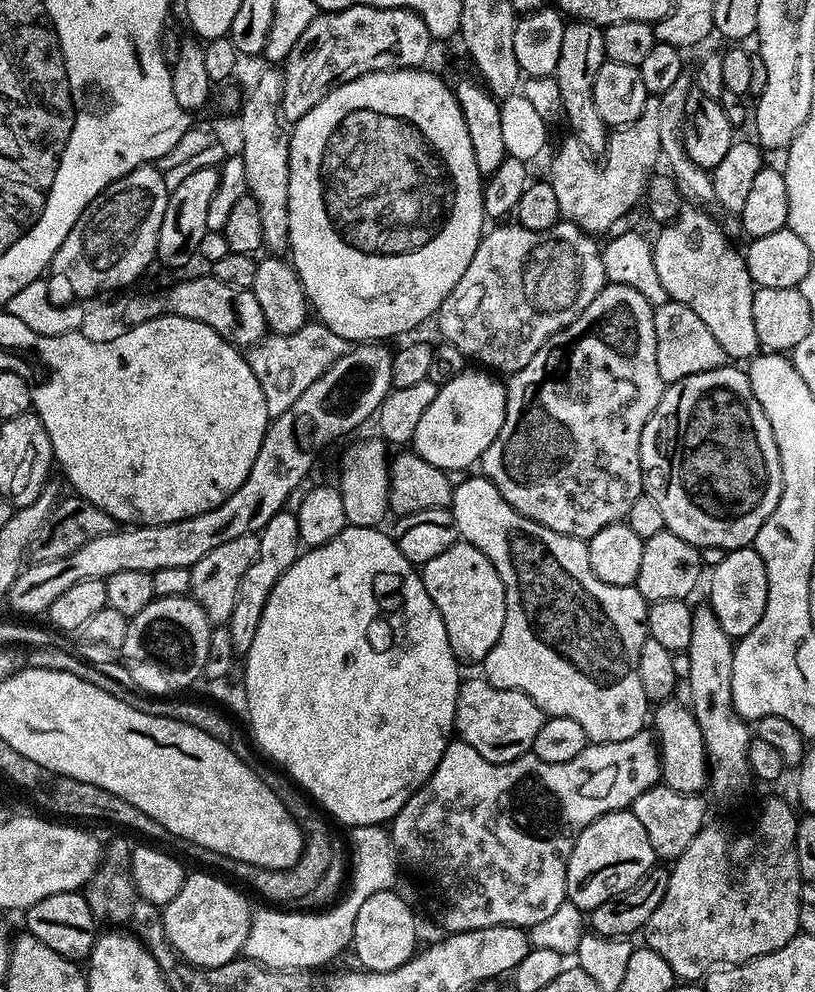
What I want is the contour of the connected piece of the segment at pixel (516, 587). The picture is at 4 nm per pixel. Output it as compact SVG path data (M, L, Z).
M483 474L472 476L469 480L457 483L452 489L452 503L450 511L459 539L466 544L473 544L498 570L498 578L502 578L504 597L506 598L506 618L502 626L502 634L498 634L498 642L490 654L482 661L483 679L489 680L494 686L502 690L518 691L526 694L533 702L540 707L548 716L561 716L562 718L574 718L582 730L586 730L589 741L594 744L609 744L610 742L626 742L626 738L634 738L640 732L645 731L650 720L650 702L646 698L646 690L642 690L642 678L638 678L638 660L642 654L642 646L650 639L648 635L648 605L649 601L642 598L642 594L635 586L610 586L610 582L602 582L598 574L594 574L594 566L590 566L590 554L588 545L583 540L558 534L514 510L506 498L494 486L494 482Z

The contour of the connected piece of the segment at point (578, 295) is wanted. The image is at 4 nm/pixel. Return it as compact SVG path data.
M515 222L504 224L501 228L494 229L493 232L492 229L485 231L480 238L480 245L474 254L474 258L470 258L470 266L466 266L466 274L462 274L462 278L454 286L454 290L447 296L440 308L438 321L440 320L440 332L444 335L441 337L458 350L462 350L462 354L469 361L477 360L480 363L477 365L483 366L485 369L495 370L497 373L505 372L505 374L522 370L540 350L547 346L552 337L557 336L563 328L568 328L570 322L574 322L576 315L582 310L586 310L586 306L590 306L590 302L594 302L594 298L604 288L606 277L601 256L602 248L600 244L596 245L595 242L597 241L591 235L584 232L578 225L569 222L555 224L547 232L526 230L522 225Z

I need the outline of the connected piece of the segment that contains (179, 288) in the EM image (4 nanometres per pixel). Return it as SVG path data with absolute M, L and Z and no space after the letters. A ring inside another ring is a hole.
M211 274L184 280L174 288L166 289L161 296L138 296L122 308L122 315L129 325L150 322L159 316L190 318L194 322L210 326L210 330L240 350L259 344L266 335L262 306L258 306L258 298L254 298L252 291L226 286L226 282L218 282L218 278Z

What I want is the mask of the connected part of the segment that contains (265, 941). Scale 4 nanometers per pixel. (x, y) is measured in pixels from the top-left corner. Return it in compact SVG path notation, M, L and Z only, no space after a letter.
M367 824L351 827L347 832L352 850L350 877L343 896L331 907L316 910L281 910L260 908L253 911L250 934L244 943L243 955L270 969L307 971L334 959L349 949L353 940L354 923L359 909L371 895L391 891L396 882L398 853L392 844L391 833L383 826Z

